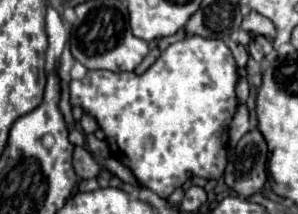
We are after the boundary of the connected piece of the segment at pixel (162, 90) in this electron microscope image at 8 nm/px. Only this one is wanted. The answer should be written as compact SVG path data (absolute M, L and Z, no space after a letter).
M192 36L192 38L184 38L180 42L174 42L170 44L162 54L160 58L140 76L136 76L134 72L108 72L108 70L88 70L88 74L82 78L82 80L72 80L70 82L70 104L78 104L84 108L84 112L92 114L102 132L106 134L106 140L108 140L108 146L112 150L114 156L122 156L126 162L128 162L128 168L134 172L136 180L146 186L148 190L156 192L160 198L168 198L176 188L180 188L184 184L184 174L194 174L194 176L200 176L200 178L206 178L206 180L214 180L214 178L220 178L224 174L224 166L226 166L226 146L228 146L228 124L232 122L232 116L236 112L236 94L234 94L234 88L236 88L236 80L238 80L238 74L236 74L236 62L228 50L228 46L222 42L222 40L206 40L206 38L200 38L200 36Z

